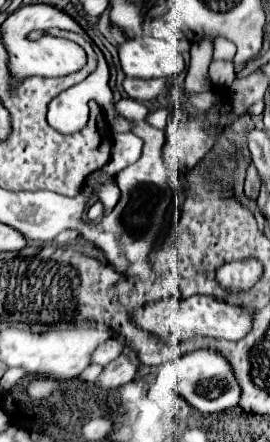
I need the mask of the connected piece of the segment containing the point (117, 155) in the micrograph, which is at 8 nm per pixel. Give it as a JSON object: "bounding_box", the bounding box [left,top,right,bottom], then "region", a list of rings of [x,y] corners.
{"bounding_box":[96,131,144,175],"region":[[[132,131],[116,133],[114,143],[112,143],[112,157],[110,157],[108,165],[96,173],[102,173],[102,171],[112,173],[112,175],[120,173],[120,169],[124,169],[140,159],[142,147],[144,147],[144,141],[138,135],[134,135]]]}

